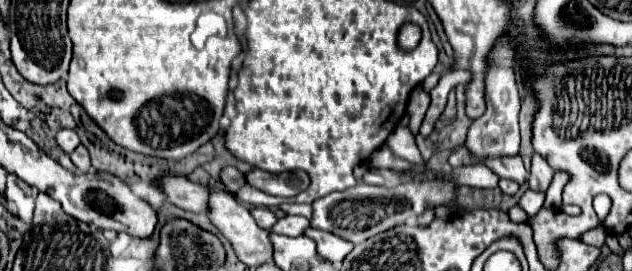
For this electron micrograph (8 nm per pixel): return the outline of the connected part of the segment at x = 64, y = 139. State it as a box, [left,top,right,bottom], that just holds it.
[56,130,80,154]

